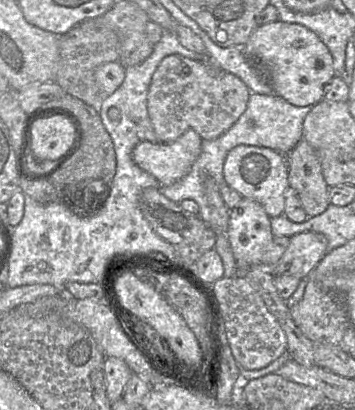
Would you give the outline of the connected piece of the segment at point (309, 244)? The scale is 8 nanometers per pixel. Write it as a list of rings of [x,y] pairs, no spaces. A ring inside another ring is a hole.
[[[317,232],[298,233],[290,238],[289,245],[279,262],[271,267],[274,275],[306,278],[327,253],[327,238]]]

